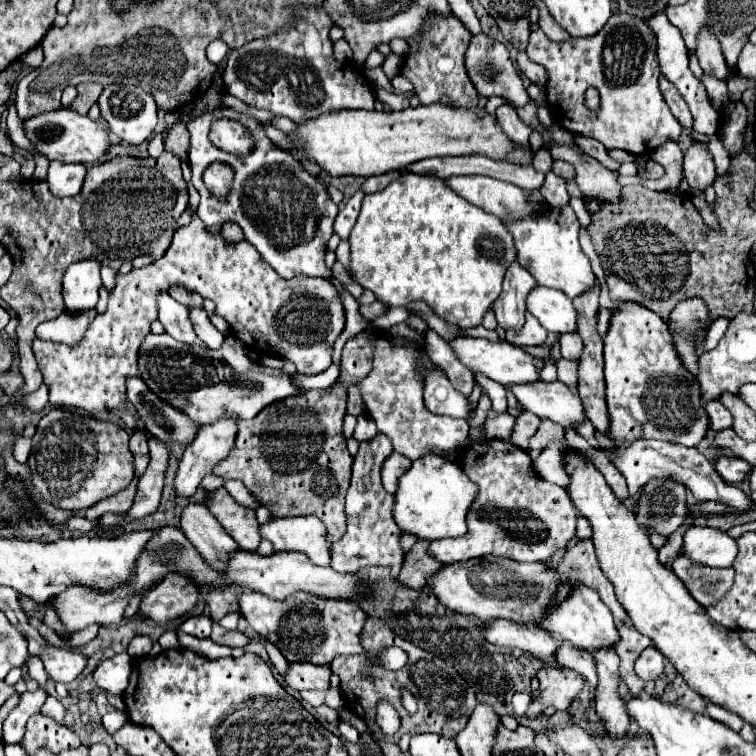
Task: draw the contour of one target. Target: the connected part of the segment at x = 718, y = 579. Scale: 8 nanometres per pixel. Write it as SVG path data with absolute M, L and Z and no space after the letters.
M684 555L672 563L672 571L680 577L680 581L686 585L690 595L702 607L718 603L734 583L732 567L714 569L714 567L696 563Z

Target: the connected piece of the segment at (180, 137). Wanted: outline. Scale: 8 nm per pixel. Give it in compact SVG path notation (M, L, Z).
M176 123L172 129L168 129L168 139L166 139L164 145L166 145L168 151L172 151L174 155L178 155L180 159L186 159L186 155L188 155L188 145L190 145L186 125Z

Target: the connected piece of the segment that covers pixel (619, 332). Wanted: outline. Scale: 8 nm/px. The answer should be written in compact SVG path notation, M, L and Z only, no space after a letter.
M620 303L620 311L612 313L610 329L604 337L604 379L606 379L606 405L608 405L608 437L616 443L632 443L636 439L660 439L696 447L708 431L708 415L704 411L702 391L698 379L682 365L680 355L672 343L670 331L660 315L636 303Z

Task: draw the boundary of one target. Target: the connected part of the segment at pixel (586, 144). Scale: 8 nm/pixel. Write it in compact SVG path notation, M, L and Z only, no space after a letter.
M578 137L578 139L576 139L576 143L578 143L578 147L580 147L586 155L590 155L590 157L598 159L598 161L600 161L600 163L604 163L608 169L618 171L620 163L618 163L618 161L614 161L612 157L608 157L606 149L604 149L598 141L594 141L594 139L590 139L590 137Z

